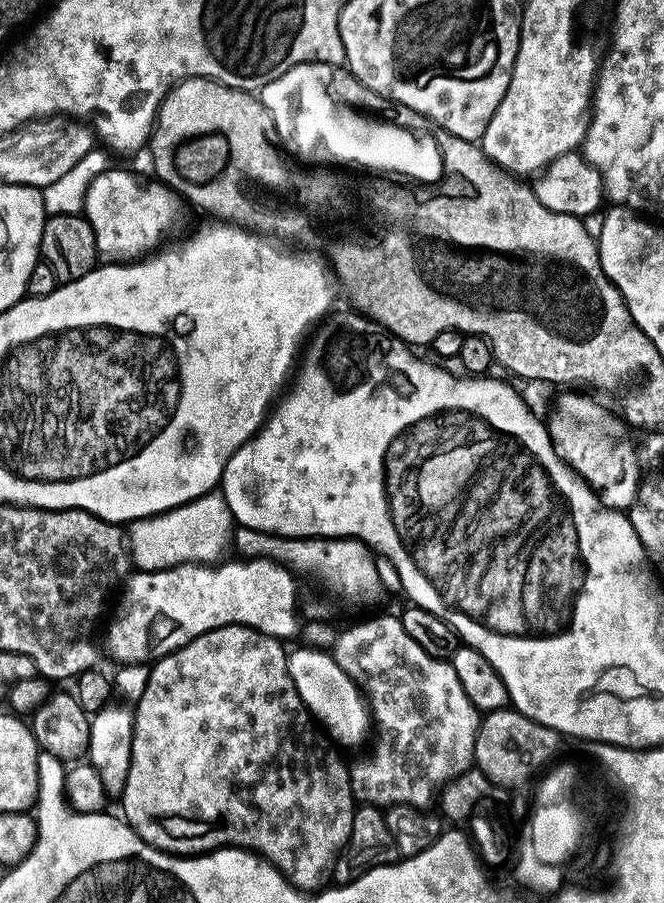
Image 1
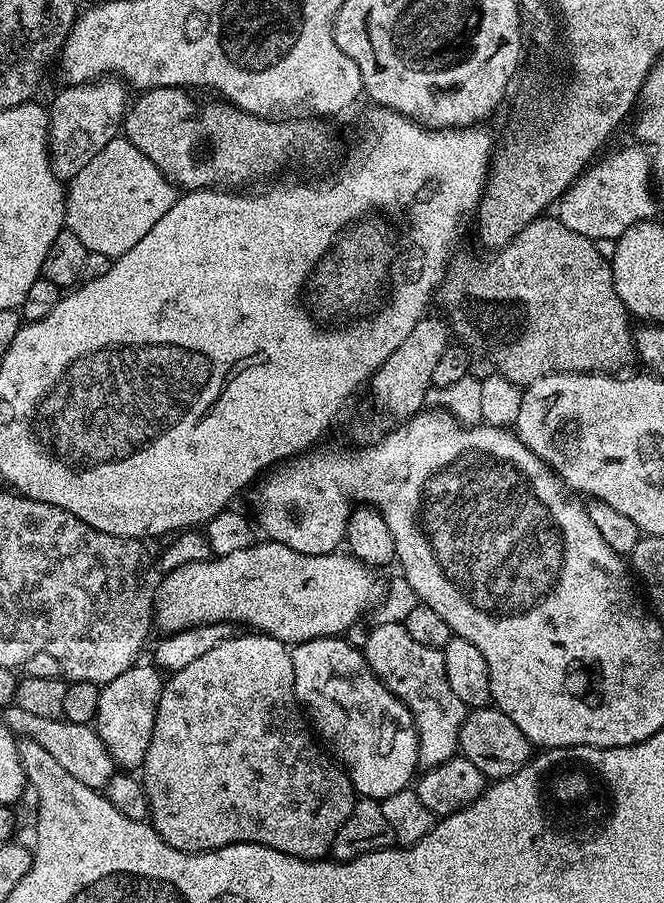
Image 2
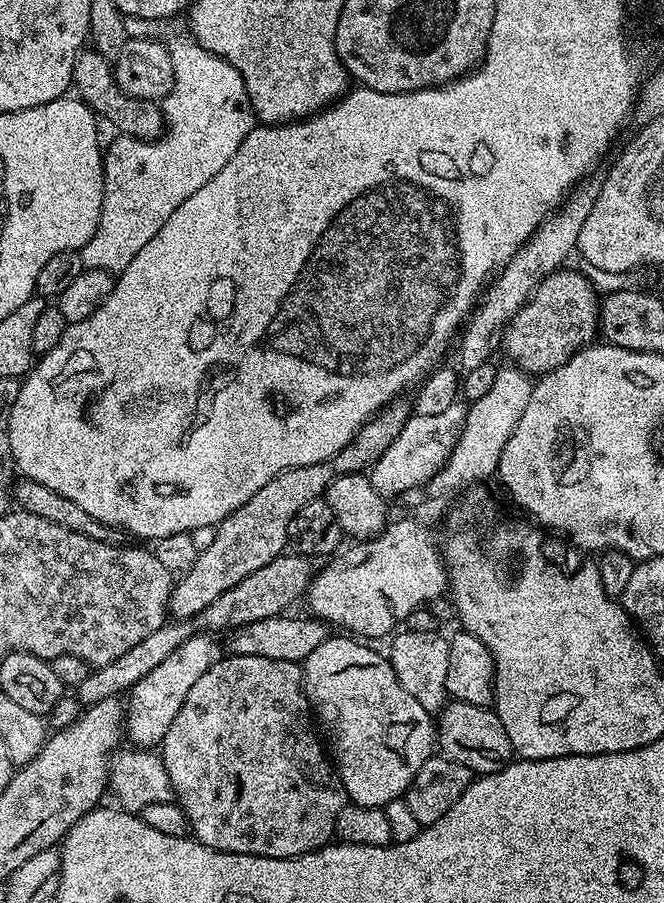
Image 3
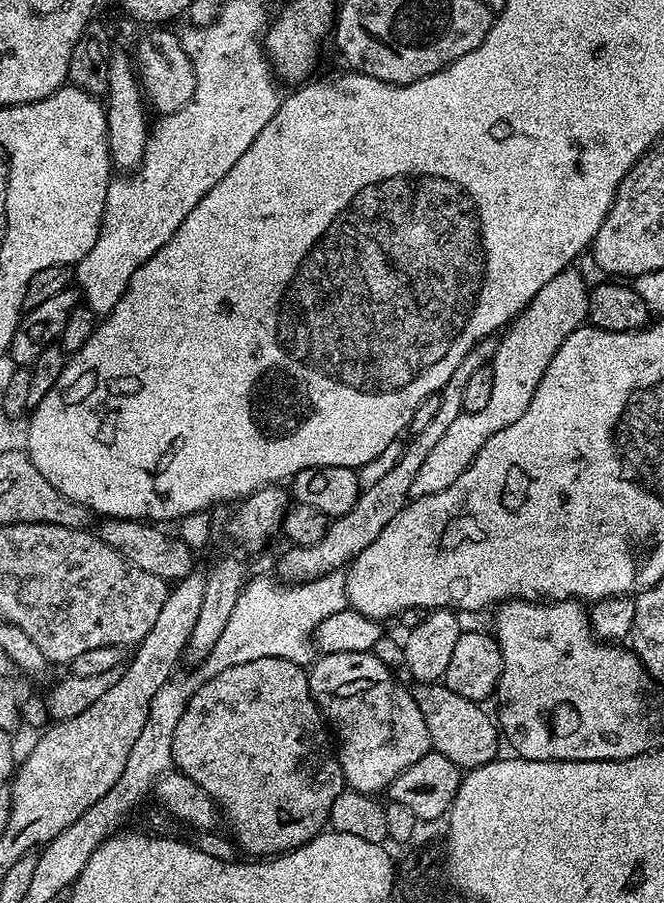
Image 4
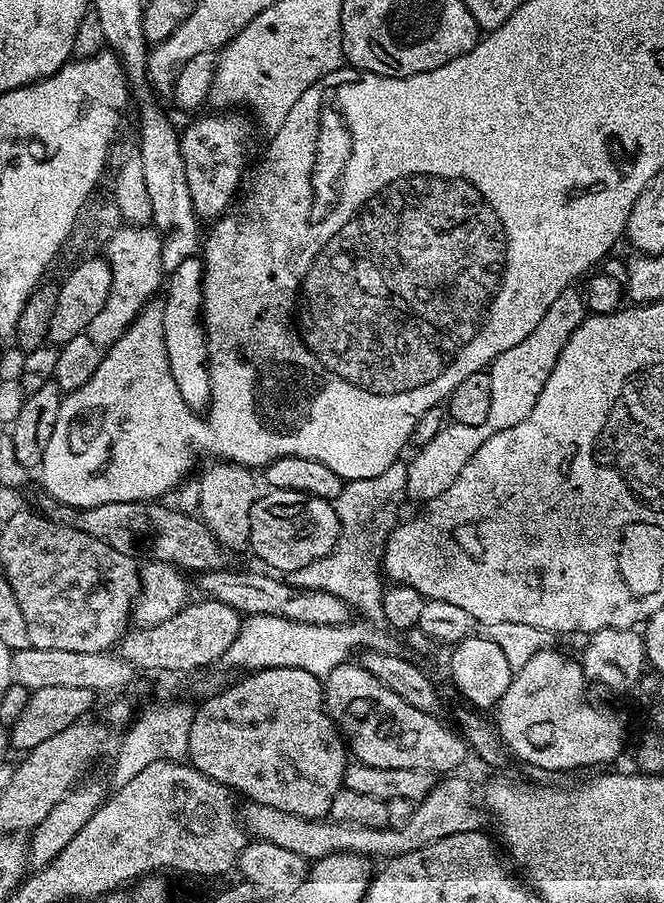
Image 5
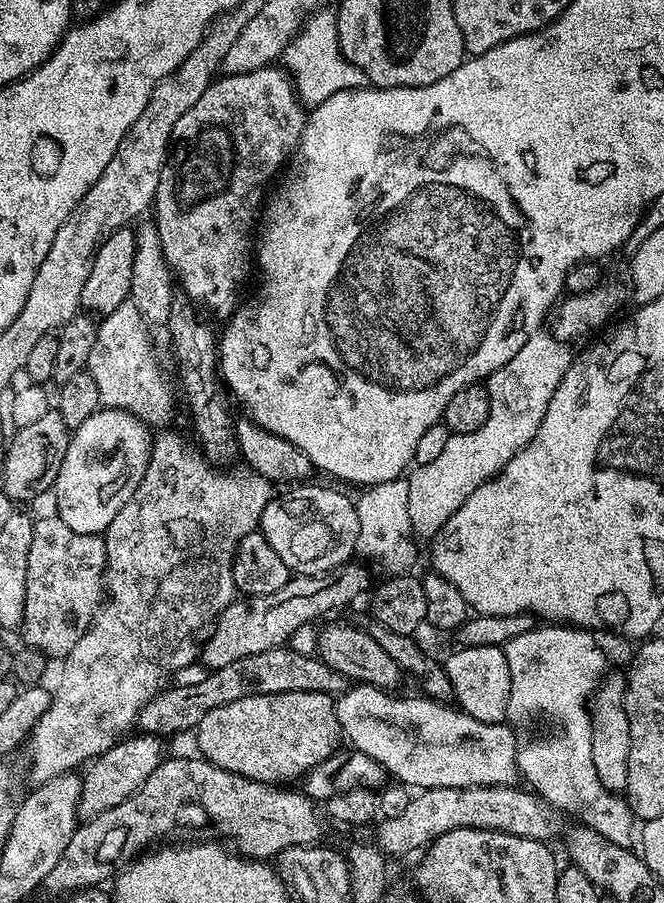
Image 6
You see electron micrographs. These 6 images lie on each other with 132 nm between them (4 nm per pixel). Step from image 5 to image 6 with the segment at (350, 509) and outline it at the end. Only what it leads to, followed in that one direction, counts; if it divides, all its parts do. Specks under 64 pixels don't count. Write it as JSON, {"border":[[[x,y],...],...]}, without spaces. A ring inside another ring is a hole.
{"border":[[[397,478],[390,482],[365,487],[359,497],[355,497],[358,514],[358,542],[356,551],[362,557],[369,556],[376,564],[381,564],[388,574],[404,574],[416,564],[417,537],[410,526],[408,499],[410,490],[407,479]]]}

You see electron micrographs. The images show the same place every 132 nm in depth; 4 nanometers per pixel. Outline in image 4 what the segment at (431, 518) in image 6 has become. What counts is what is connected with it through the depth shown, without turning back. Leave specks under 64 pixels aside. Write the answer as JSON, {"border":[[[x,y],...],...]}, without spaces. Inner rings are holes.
{"border":[[[576,266],[565,268],[544,284],[497,343],[496,355],[490,361],[494,391],[490,393],[488,405],[477,412],[464,412],[447,428],[438,446],[430,450],[430,458],[426,458],[418,469],[414,486],[410,486],[410,497],[438,494],[446,490],[446,486],[454,486],[486,441],[526,414],[526,406],[530,406],[530,398],[534,398],[534,390],[538,390],[538,382],[542,382],[546,366],[550,366],[554,354],[558,354],[562,342],[566,342],[571,332],[578,330],[589,319],[589,295],[590,285]]]}

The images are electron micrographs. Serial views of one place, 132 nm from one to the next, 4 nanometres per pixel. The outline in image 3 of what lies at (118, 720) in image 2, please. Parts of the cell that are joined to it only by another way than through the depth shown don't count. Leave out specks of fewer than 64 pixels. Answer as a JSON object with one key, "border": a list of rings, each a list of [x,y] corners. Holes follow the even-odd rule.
{"border":[[[208,634],[186,638],[178,650],[171,652],[159,666],[154,666],[154,670],[150,670],[150,674],[146,674],[146,678],[139,680],[127,693],[124,731],[135,747],[152,750],[163,745],[166,730],[170,730],[170,722],[178,718],[178,710],[182,710],[182,702],[186,702],[186,694],[190,694],[190,686],[194,686],[194,682],[198,682],[198,678],[202,678],[217,659],[212,640]]]}

